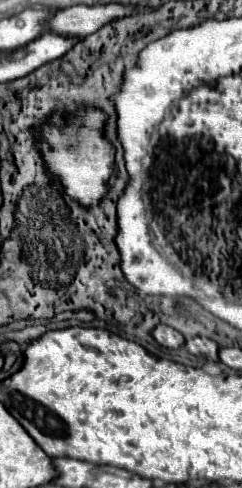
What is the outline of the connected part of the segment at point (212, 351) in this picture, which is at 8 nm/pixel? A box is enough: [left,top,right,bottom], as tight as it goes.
[186,337,218,361]

